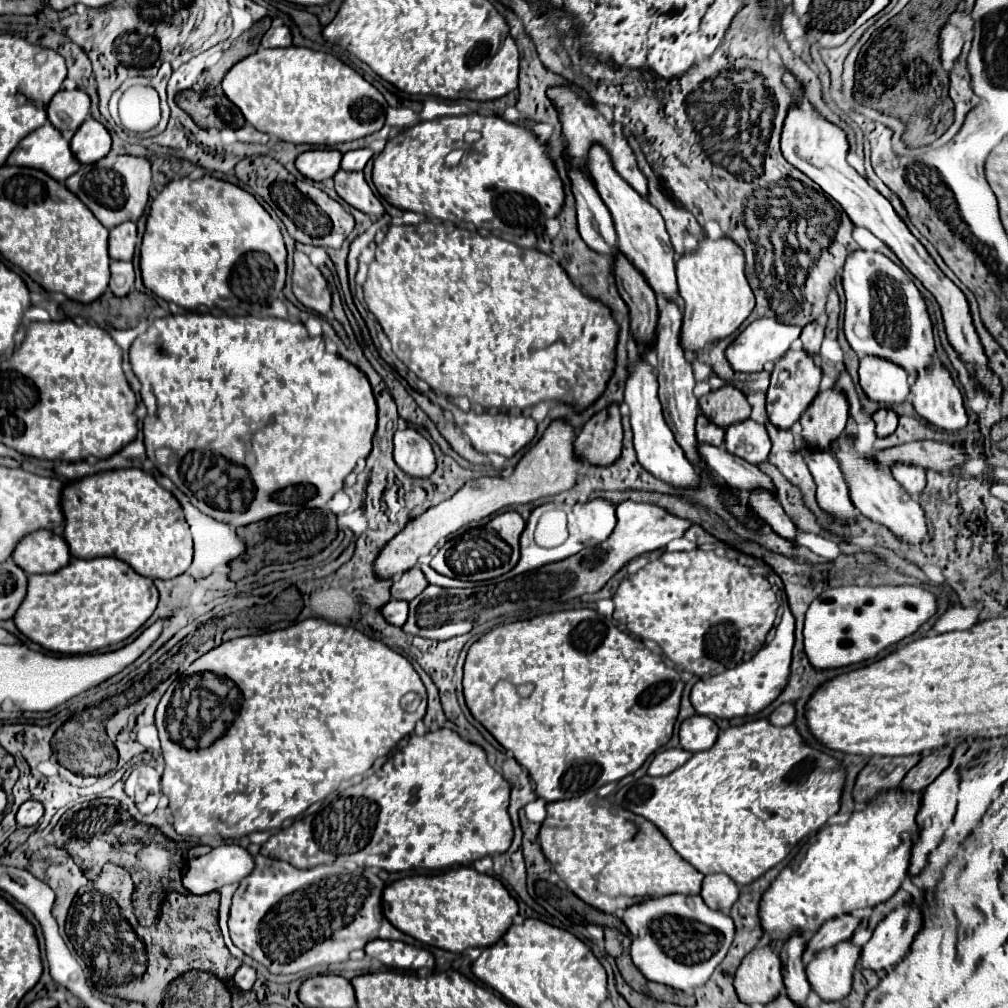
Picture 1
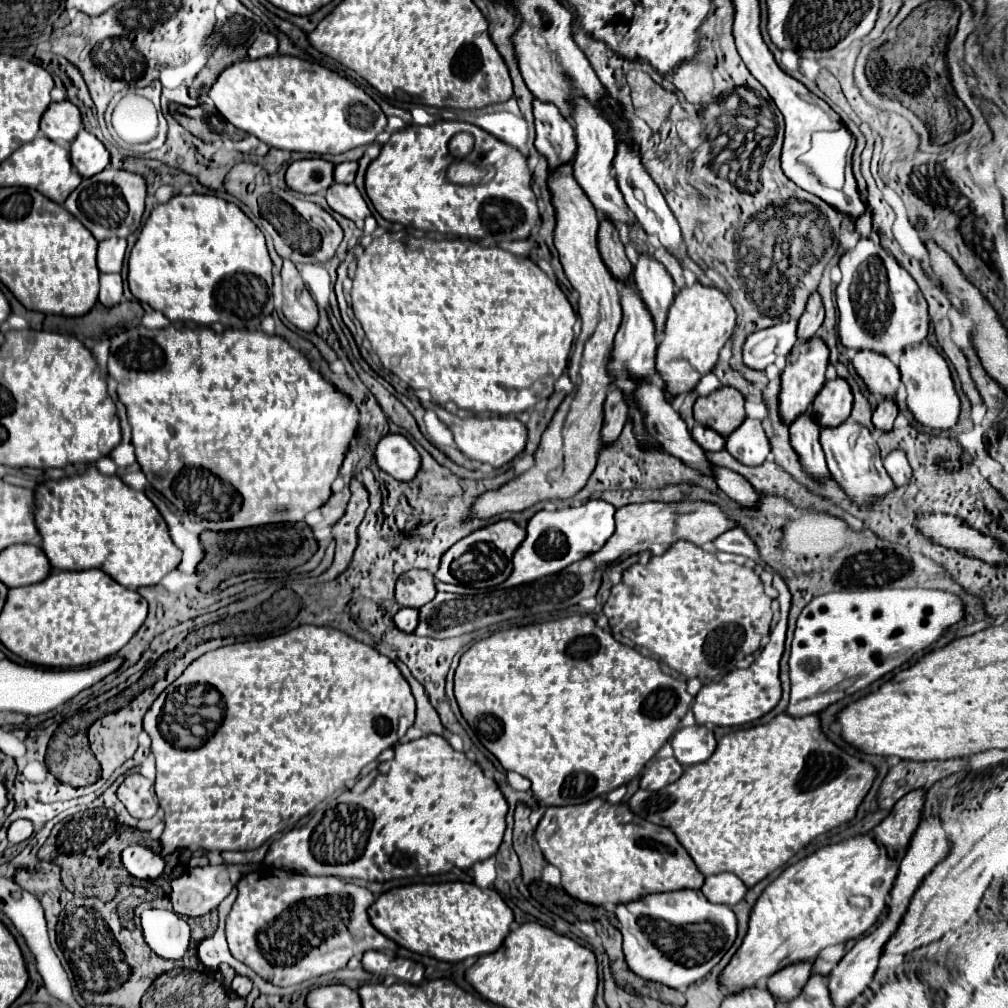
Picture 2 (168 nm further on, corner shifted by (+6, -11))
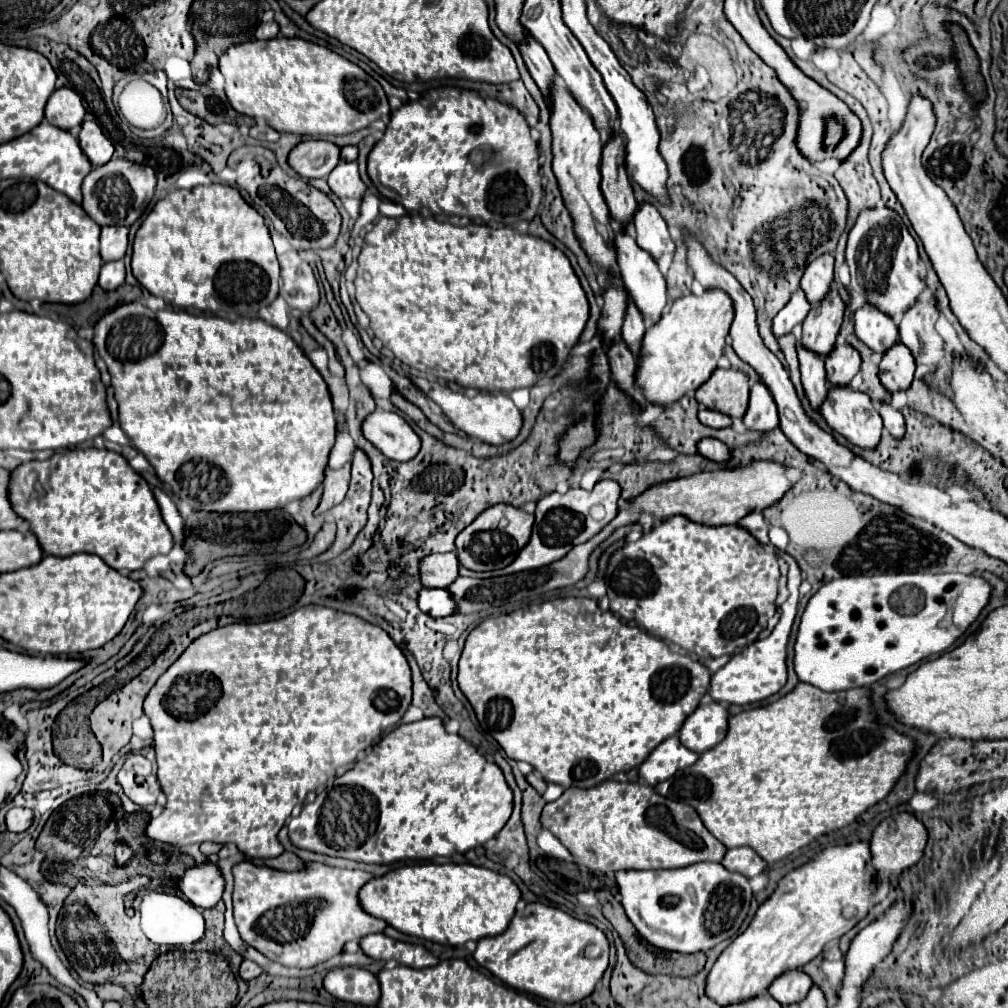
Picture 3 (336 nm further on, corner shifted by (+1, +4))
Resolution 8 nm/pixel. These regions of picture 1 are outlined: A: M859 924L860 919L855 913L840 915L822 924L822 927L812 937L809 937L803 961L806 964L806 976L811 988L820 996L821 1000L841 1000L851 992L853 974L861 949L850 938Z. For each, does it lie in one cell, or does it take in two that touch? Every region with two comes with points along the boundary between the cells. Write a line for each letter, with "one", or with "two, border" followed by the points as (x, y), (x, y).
A: two, border (849, 939), (843, 939), (832, 946), (818, 951), (805, 963)

